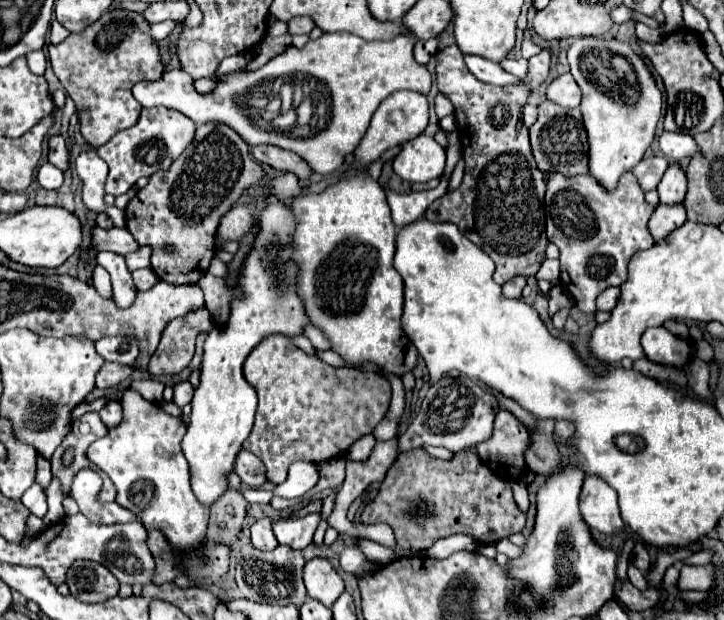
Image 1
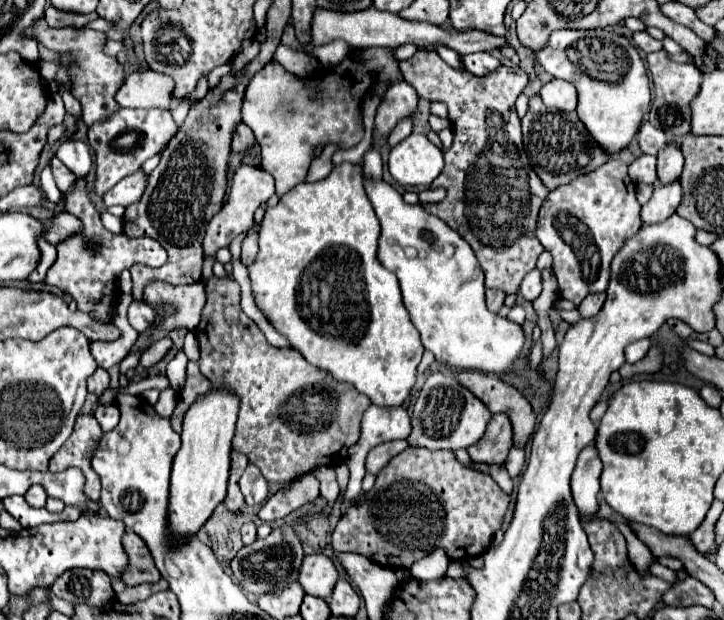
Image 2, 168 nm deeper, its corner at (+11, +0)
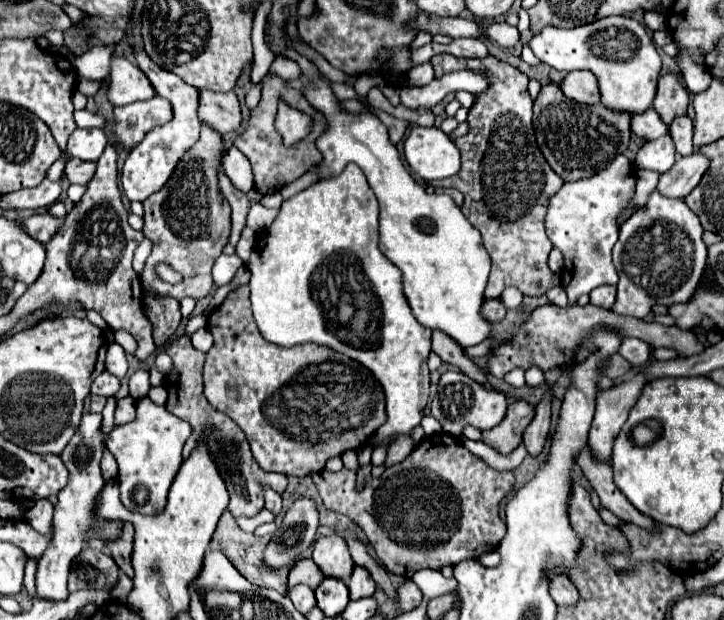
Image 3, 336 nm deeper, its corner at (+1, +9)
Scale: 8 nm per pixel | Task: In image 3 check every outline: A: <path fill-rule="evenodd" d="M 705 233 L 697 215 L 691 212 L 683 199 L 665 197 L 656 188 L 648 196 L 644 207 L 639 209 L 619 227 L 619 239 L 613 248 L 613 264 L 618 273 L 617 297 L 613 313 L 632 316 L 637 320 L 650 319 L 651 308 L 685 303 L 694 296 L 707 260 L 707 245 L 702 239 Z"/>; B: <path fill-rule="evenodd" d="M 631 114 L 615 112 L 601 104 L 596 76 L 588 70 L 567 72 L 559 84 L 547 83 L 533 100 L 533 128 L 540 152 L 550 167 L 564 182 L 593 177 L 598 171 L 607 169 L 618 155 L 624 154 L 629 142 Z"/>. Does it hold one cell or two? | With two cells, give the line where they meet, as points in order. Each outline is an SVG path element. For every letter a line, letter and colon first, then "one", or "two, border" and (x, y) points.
A: one
B: two, border (559, 84), (561, 90), (568, 97), (578, 102), (600, 104)

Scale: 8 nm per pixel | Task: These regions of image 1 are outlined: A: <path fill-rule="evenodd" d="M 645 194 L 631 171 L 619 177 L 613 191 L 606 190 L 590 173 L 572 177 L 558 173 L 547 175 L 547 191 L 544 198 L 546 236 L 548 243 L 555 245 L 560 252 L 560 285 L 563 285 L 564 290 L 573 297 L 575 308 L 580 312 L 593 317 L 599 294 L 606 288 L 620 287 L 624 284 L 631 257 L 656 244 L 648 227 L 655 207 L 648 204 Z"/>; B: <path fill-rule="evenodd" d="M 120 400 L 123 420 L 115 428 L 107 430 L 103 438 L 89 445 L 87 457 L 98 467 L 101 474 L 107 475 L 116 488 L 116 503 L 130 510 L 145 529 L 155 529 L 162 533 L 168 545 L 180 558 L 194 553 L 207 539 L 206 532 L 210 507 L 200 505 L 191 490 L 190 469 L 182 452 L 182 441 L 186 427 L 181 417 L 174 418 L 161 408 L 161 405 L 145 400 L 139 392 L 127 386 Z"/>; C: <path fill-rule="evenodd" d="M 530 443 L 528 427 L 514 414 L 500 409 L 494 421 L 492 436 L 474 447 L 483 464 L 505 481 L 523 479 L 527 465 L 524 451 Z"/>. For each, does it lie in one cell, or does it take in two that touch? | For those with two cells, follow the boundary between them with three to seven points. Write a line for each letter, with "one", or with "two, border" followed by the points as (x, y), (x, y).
A: one
B: one
C: one

